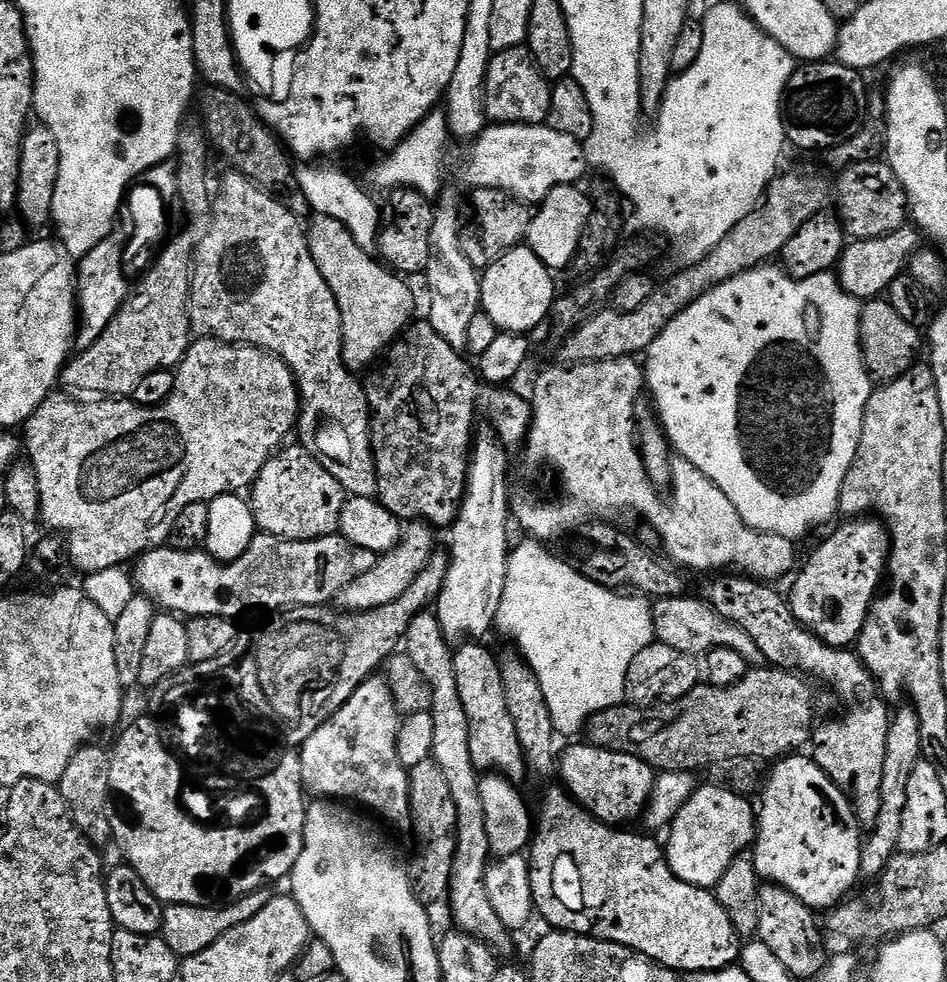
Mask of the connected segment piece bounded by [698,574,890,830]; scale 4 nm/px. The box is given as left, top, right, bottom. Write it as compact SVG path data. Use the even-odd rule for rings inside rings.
M716 574L708 579L712 578L701 586L699 599L714 606L714 610L718 610L726 622L734 622L738 630L746 630L746 634L754 638L754 646L758 646L761 657L771 667L799 672L813 681L821 680L829 684L836 691L837 698L845 704L845 716L841 720L828 720L813 731L810 759L848 795L861 829L872 828L874 822L878 822L882 766L886 759L886 734L890 719L889 705L880 695L876 679L851 647L830 646L811 630L802 627L794 618L785 593L783 596L772 589L775 587L743 574Z

